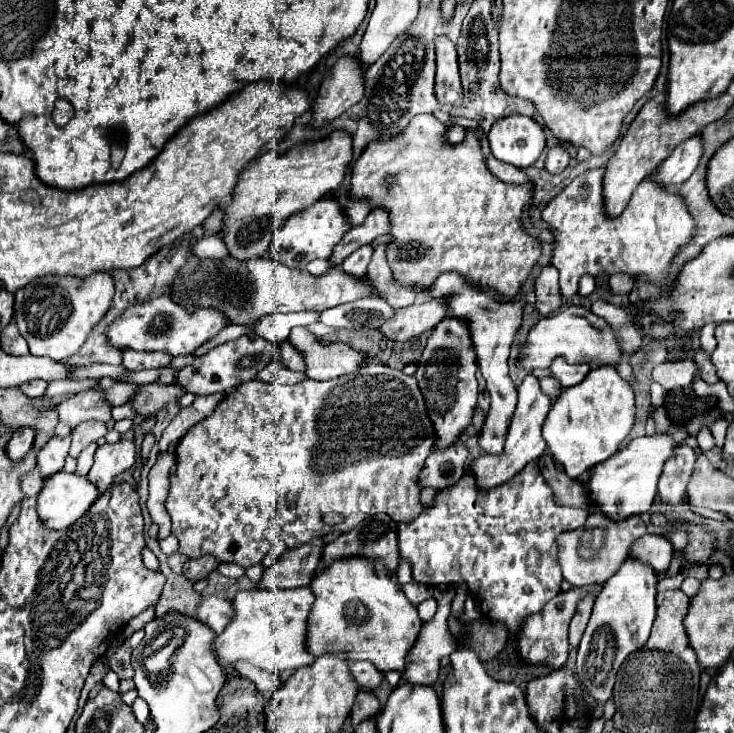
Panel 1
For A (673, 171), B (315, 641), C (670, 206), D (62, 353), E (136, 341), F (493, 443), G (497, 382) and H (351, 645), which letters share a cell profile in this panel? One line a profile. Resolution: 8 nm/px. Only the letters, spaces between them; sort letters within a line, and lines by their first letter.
A
B H
C
D
E
F G

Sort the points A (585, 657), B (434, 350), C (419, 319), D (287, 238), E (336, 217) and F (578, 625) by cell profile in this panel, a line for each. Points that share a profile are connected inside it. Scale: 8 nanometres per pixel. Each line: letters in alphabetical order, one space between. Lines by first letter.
A
B
C
D E
F

